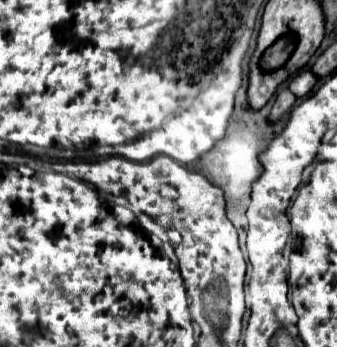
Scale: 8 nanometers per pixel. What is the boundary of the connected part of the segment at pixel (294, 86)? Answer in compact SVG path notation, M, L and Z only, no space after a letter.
M302 70L300 74L296 74L294 78L292 78L292 82L290 82L290 90L298 96L298 98L302 98L302 96L306 96L314 86L316 86L316 82L318 82L318 78L310 72L310 70Z

